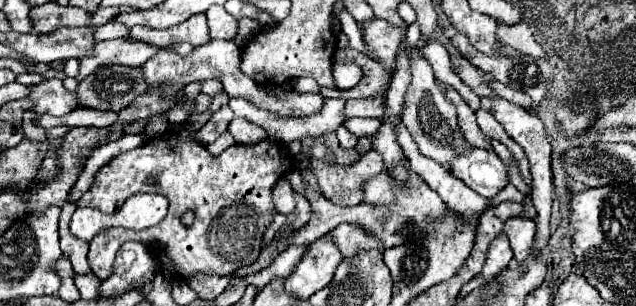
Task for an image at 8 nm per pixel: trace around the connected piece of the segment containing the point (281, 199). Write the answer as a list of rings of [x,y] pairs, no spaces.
[[[278,179],[274,189],[272,189],[272,199],[274,199],[274,205],[280,213],[288,215],[288,211],[294,209],[294,197],[292,197],[292,187],[286,179]]]

